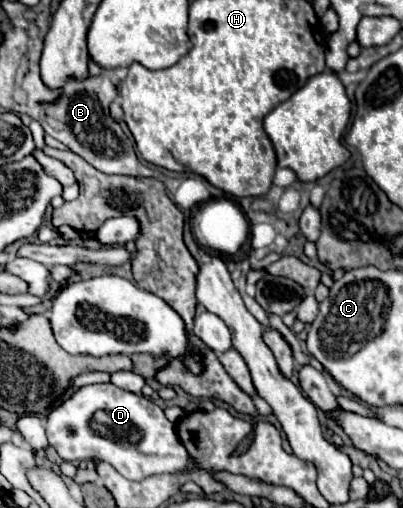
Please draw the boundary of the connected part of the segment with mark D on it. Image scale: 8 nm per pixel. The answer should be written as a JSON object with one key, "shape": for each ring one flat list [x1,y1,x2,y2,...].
{"shape":[[93,384,79,388,67,402,47,418,47,440,67,460,105,460,129,480,143,480,153,474,179,472,191,460,177,438,163,410,149,398,117,388,115,384]]}

